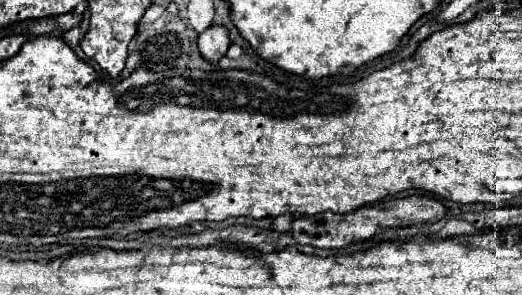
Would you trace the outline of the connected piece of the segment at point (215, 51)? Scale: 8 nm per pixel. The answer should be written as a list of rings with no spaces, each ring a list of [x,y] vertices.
[[[209,26],[207,32],[199,34],[199,50],[205,60],[217,62],[221,56],[227,54],[231,40],[229,40],[229,30],[225,26]]]

